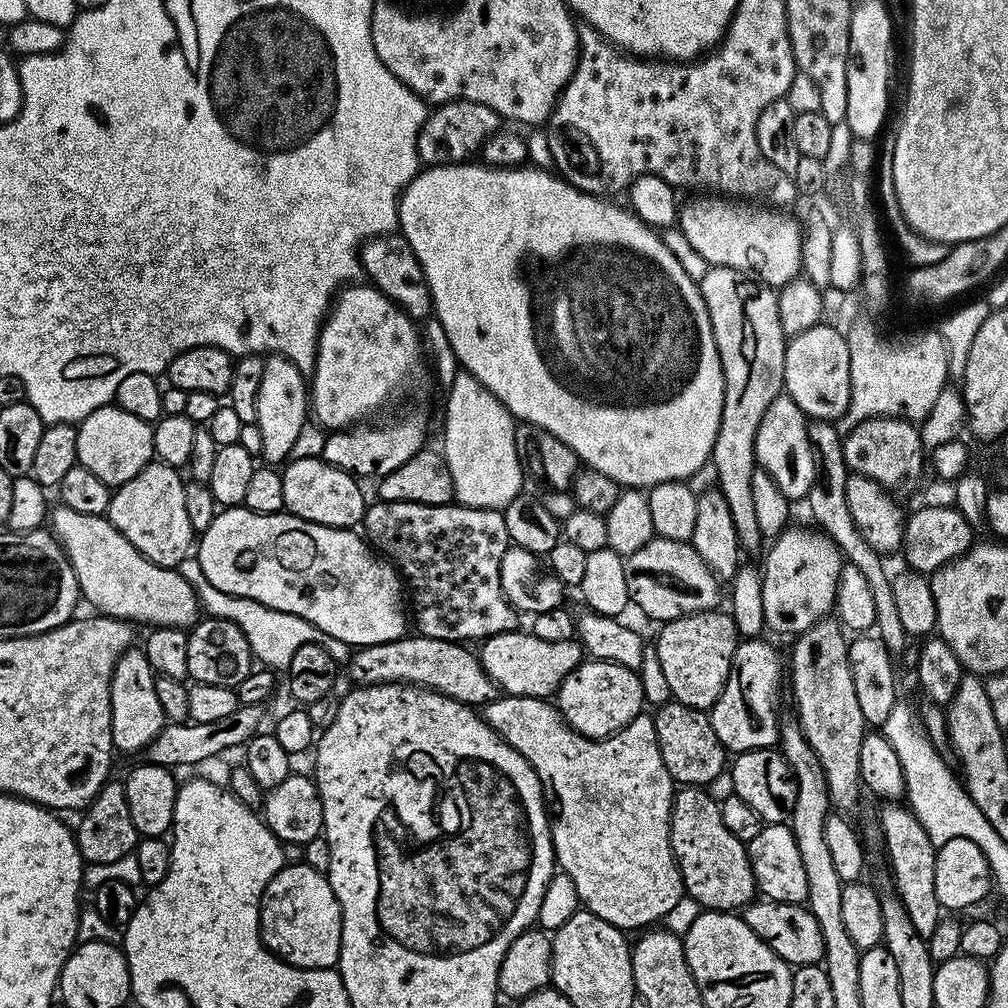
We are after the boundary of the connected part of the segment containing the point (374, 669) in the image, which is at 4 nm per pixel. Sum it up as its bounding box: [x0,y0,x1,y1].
[348,634,498,707]

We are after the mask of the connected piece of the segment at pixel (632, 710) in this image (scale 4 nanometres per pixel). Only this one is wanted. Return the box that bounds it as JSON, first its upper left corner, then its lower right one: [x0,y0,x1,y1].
[554,659,646,740]

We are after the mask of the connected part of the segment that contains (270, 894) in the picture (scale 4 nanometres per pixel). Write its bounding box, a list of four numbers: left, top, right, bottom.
[260,862,341,969]

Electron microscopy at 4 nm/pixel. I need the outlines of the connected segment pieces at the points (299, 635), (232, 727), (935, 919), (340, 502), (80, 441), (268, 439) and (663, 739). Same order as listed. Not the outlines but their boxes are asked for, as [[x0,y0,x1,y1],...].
[[182,558,322,670],[146,704,264,769],[880,802,942,938],[281,458,368,528],[76,406,153,486],[255,355,310,466],[653,700,728,787]]

